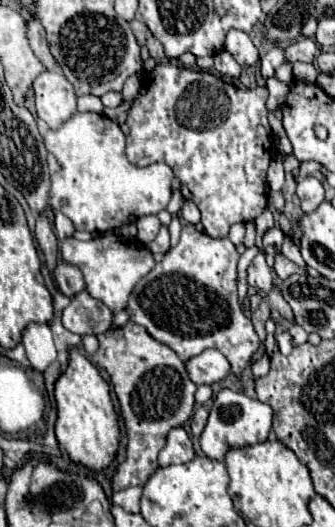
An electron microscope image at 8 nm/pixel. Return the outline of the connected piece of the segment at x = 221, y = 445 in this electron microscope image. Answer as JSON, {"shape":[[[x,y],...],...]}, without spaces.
{"shape":[[[223,388],[213,400],[213,406],[209,410],[209,420],[201,434],[201,450],[215,460],[223,460],[227,448],[263,442],[269,436],[271,420],[273,420],[271,406],[259,402],[257,398],[249,398],[243,392],[233,392],[229,388]]]}

